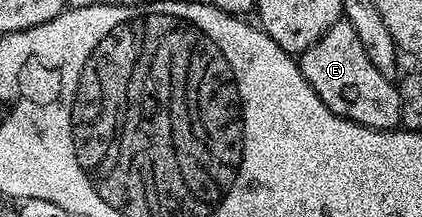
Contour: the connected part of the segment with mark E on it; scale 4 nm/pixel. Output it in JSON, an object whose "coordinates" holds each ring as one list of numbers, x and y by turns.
{"coordinates":[[336,21,325,32,323,39,319,39,319,43,300,54,299,64,303,79,311,83,315,95,319,95,319,99,323,99,323,103,335,111,335,115,372,129,395,129,400,126,396,84,384,77,373,66,371,59,367,59,367,51,363,43,359,43,359,35,355,35,355,27,351,27,349,21]]}

